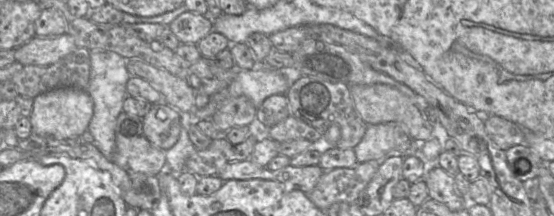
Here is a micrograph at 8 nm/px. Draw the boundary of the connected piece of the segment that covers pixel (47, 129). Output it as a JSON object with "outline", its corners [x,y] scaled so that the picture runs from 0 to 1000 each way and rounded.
{"outline":[[[106,407],[69,440],[60,458],[60,509],[52,537],[58,611],[92,648],[119,648],[144,634],[155,602],[170,523],[166,449],[153,417]]]}

